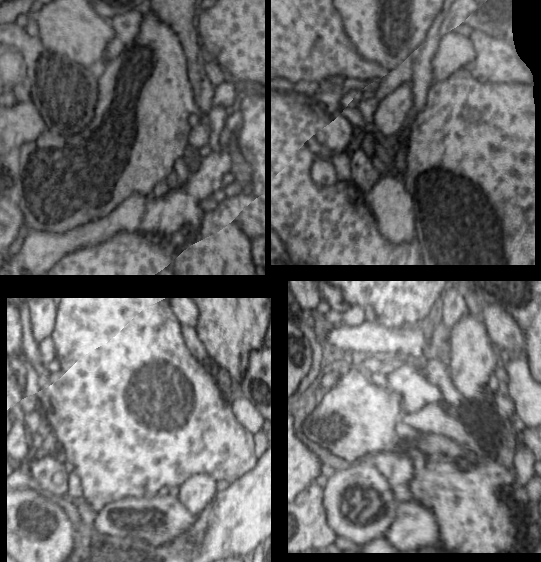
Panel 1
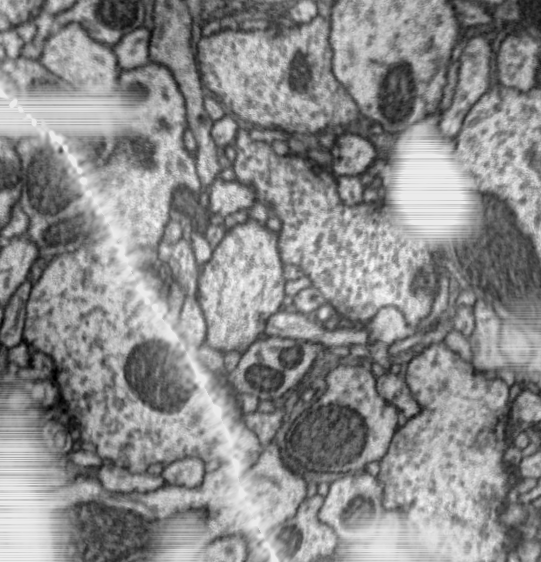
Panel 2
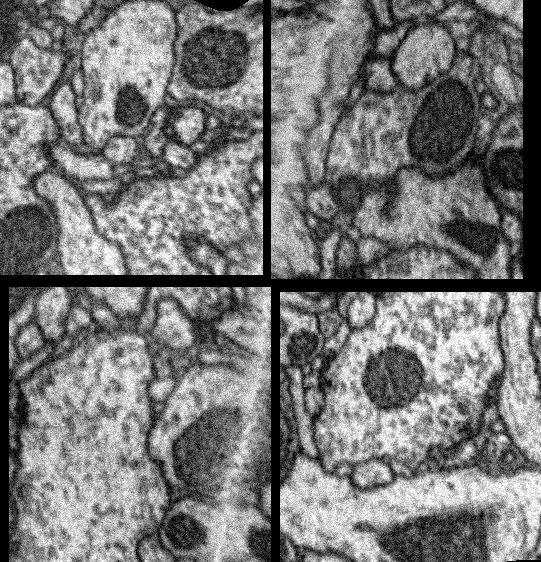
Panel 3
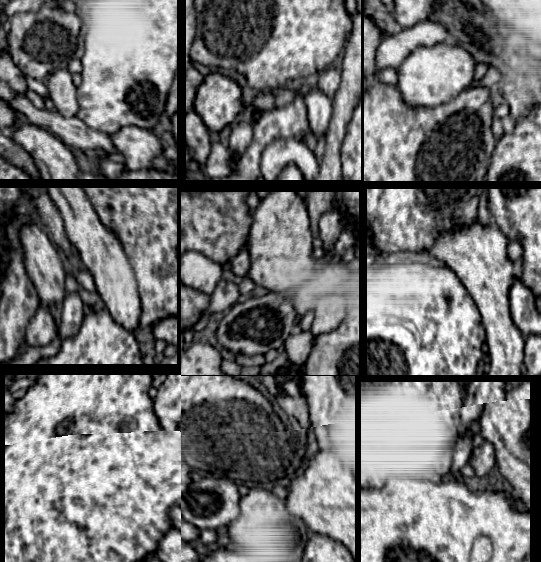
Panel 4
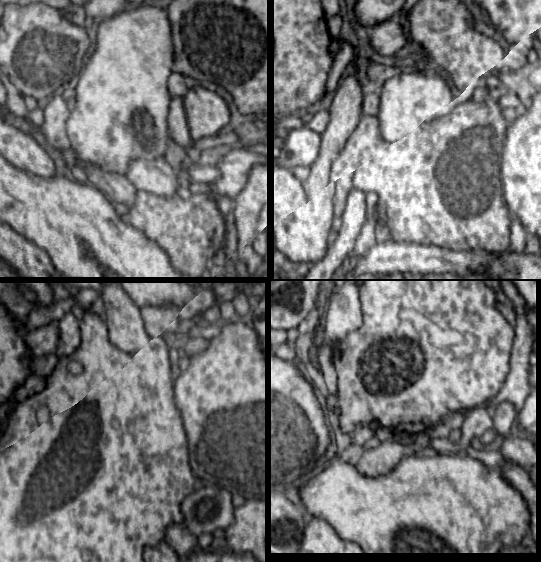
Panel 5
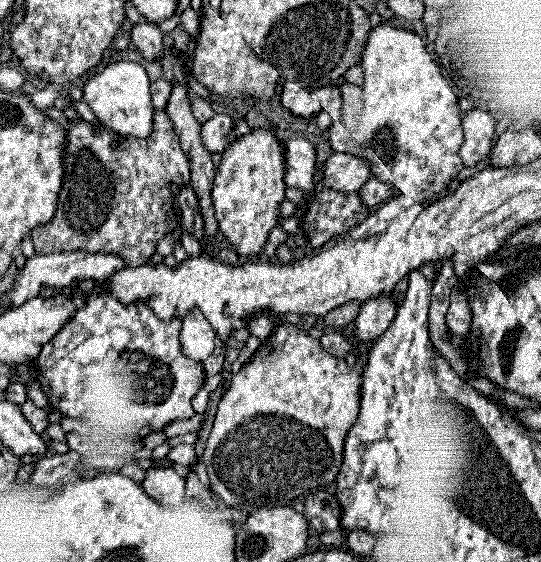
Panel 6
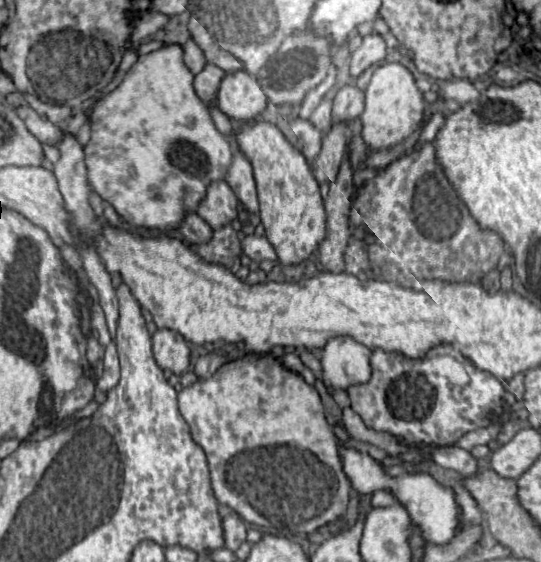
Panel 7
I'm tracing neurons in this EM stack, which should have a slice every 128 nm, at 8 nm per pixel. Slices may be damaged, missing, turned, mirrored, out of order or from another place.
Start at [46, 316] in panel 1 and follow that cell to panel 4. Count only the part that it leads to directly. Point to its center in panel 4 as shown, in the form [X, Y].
[537, 360]

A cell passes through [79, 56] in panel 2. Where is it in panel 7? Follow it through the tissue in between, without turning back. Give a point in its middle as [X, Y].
[393, 106]

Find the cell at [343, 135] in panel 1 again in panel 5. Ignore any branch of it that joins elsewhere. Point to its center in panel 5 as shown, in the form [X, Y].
[207, 114]

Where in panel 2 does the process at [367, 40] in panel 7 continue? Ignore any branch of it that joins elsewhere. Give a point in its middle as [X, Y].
[105, 13]

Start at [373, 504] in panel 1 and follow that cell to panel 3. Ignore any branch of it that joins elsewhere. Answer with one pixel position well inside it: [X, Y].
[191, 529]

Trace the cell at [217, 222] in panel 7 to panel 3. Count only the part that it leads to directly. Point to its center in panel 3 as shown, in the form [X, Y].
[121, 150]

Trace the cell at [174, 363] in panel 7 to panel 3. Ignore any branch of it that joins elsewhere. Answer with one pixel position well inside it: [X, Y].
[92, 264]

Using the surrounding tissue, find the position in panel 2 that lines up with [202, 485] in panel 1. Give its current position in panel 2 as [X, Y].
[197, 465]

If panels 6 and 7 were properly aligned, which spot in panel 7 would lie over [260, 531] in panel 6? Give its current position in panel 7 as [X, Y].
[285, 554]

